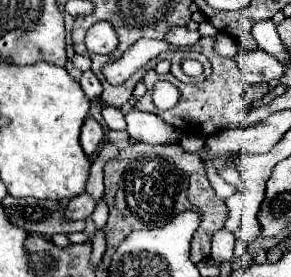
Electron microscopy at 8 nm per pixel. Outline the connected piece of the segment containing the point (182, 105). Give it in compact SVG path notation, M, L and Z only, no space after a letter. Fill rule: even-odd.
M201 37L191 49L193 51L199 51L203 53L211 65L213 65L213 75L209 75L205 81L195 84L185 84L181 81L177 81L171 73L167 75L159 75L155 71L147 71L147 75L143 77L143 81L147 83L147 93L143 95L141 101L135 103L135 109L139 111L149 111L149 113L155 113L159 115L165 123L181 129L183 133L191 133L191 135L213 135L221 129L229 129L229 127L235 127L235 125L241 125L241 121L247 117L249 113L249 107L263 99L267 93L269 93L269 85L267 83L257 83L257 85L249 85L241 79L241 73L239 73L239 67L237 67L237 61L235 59L225 59L221 55L217 55L217 51L213 49L215 45L215 39L213 37ZM157 81L169 81L179 89L181 96L179 103L167 111L159 111L157 107L153 107L153 99L151 99L151 89Z

